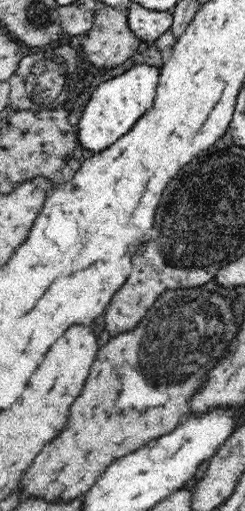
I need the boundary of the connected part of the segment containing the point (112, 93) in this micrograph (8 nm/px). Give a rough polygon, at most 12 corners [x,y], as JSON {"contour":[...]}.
{"contour":[[161,69],[103,82],[81,111],[82,154],[114,145],[153,106]]}

